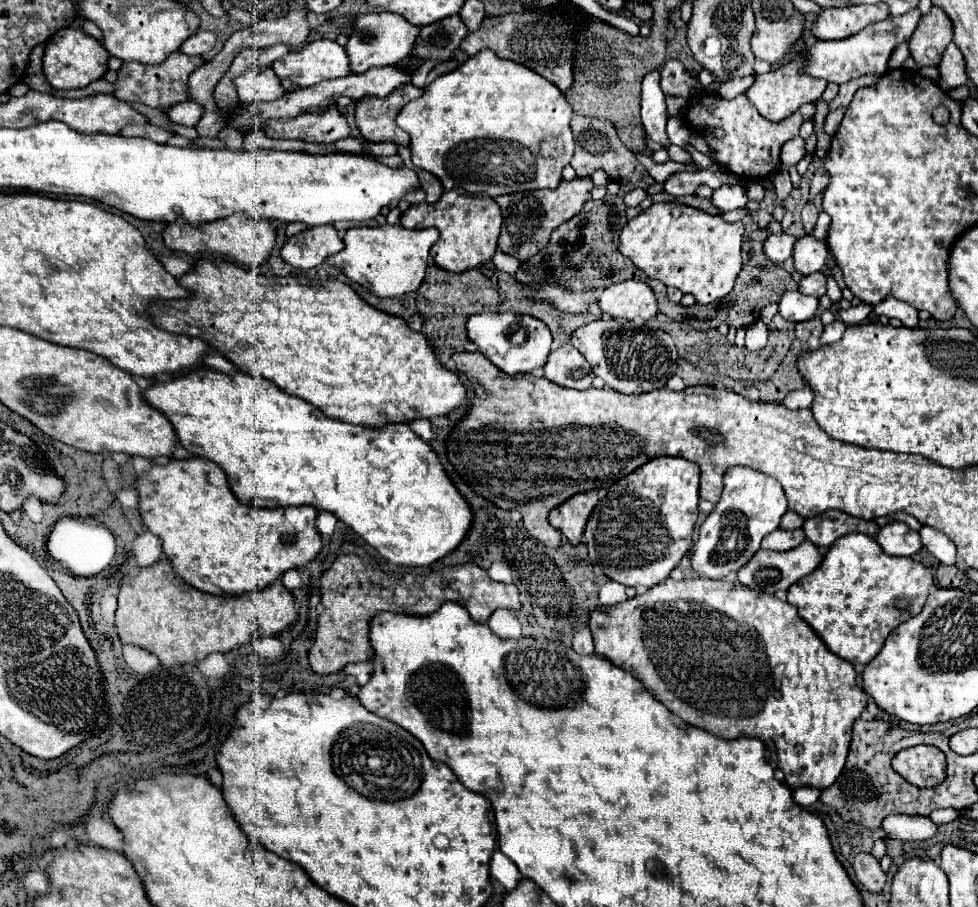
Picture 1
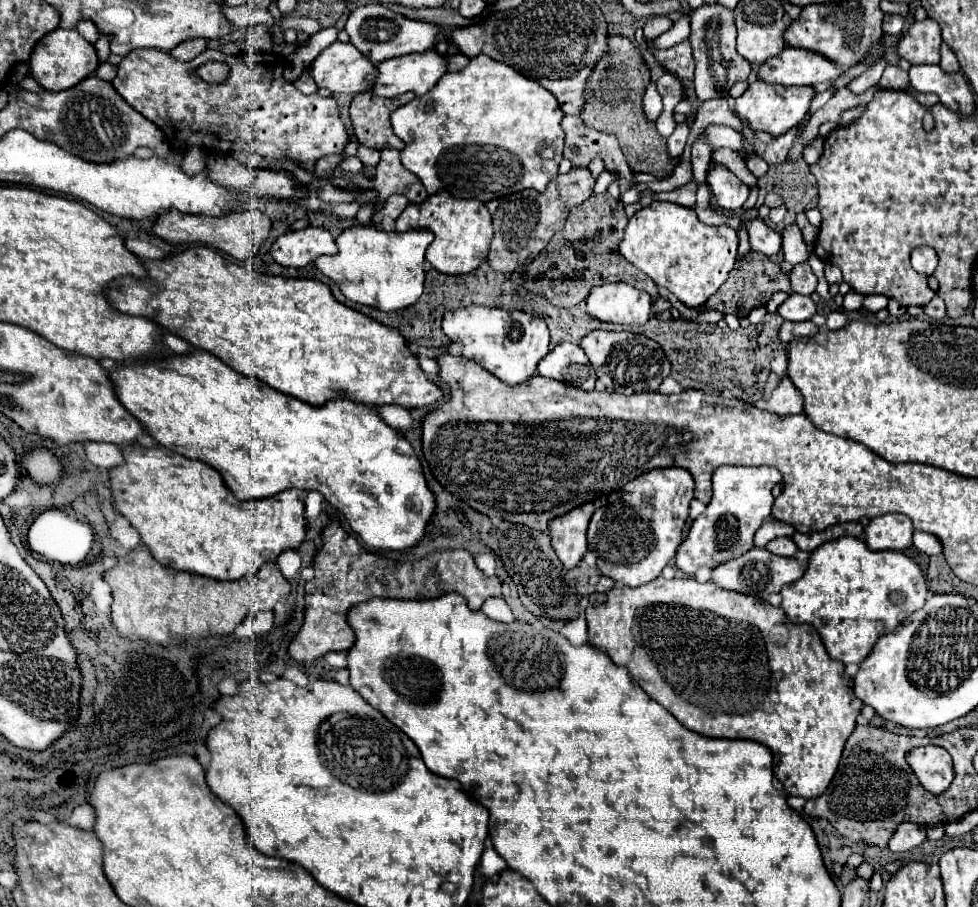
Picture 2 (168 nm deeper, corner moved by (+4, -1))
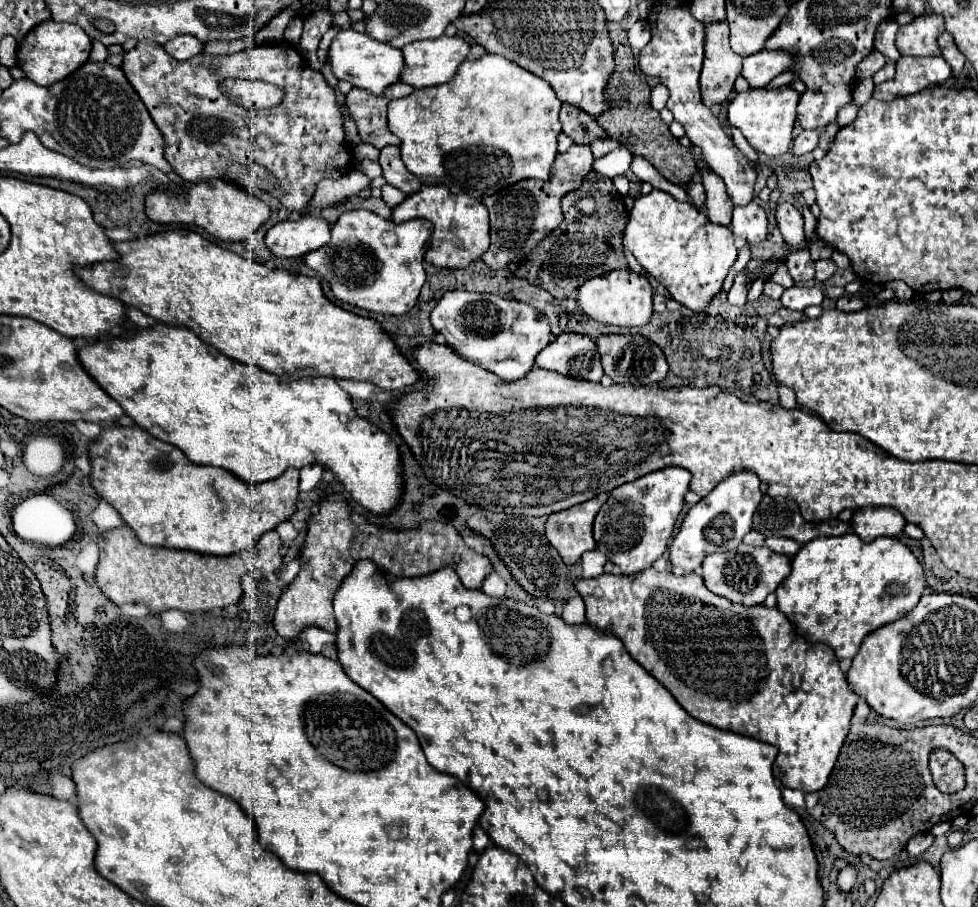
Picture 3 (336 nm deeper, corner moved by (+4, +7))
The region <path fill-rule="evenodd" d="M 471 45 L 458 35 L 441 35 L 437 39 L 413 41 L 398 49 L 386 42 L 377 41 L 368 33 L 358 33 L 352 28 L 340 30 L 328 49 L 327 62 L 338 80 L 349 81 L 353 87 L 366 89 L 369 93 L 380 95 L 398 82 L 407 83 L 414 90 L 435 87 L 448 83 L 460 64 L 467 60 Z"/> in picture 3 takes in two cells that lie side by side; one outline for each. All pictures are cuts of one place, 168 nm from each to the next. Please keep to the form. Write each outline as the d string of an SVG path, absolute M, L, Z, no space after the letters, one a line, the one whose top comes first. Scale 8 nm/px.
M352 28L340 30L328 49L327 62L338 80L349 81L353 87L366 89L369 93L380 95L398 82L405 67L402 50L386 42L377 41L368 33L358 33Z
M443 34L437 39L413 41L413 43L402 47L401 50L405 60L405 67L401 73L401 82L407 83L414 90L417 90L448 83L456 76L460 64L467 60L467 55L471 51L471 45L468 45L458 35L453 37Z

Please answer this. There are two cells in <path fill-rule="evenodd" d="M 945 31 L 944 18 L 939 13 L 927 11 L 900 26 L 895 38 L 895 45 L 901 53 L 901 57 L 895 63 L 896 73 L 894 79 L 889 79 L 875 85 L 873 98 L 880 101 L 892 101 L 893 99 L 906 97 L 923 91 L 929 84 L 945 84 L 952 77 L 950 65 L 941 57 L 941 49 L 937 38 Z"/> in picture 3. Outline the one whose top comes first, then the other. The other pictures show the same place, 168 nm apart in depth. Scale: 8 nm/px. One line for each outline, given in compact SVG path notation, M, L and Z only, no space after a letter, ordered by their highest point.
M927 11L900 26L895 45L901 56L941 56L937 38L945 31L944 18L939 13Z
M901 56L895 68L894 79L875 85L874 99L889 102L923 91L929 84L945 84L952 77L950 65L941 56Z

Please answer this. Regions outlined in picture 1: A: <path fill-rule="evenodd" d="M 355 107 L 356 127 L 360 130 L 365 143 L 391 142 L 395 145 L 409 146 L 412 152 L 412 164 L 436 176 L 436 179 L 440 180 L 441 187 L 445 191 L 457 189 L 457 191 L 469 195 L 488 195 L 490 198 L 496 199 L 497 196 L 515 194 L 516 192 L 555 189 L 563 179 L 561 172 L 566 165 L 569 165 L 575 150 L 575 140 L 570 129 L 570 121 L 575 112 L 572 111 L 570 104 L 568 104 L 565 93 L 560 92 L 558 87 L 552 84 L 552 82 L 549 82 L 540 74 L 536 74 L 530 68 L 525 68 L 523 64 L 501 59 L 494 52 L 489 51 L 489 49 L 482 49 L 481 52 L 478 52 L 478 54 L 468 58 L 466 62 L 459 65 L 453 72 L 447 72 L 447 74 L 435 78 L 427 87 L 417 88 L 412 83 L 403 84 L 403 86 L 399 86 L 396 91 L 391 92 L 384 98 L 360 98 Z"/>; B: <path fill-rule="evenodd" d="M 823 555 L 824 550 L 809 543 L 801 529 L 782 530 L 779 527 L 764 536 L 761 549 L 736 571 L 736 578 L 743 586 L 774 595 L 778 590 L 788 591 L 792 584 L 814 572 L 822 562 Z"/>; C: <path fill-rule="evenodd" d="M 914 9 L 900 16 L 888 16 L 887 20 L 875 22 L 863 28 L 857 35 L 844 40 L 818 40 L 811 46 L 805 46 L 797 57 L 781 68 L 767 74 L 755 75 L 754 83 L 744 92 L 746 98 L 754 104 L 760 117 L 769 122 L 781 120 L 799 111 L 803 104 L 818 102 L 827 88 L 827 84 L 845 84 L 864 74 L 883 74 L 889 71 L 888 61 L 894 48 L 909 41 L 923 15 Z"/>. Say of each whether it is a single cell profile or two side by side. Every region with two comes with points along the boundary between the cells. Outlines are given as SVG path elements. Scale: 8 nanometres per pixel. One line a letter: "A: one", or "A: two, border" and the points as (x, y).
A: two, border (423, 88), (423, 92), (412, 99), (395, 117), (395, 122), (409, 136), (409, 145)
B: two, border (804, 538), (796, 547), (785, 551), (761, 549)
C: two, border (803, 51), (798, 70), (802, 74), (820, 77), (828, 82)

